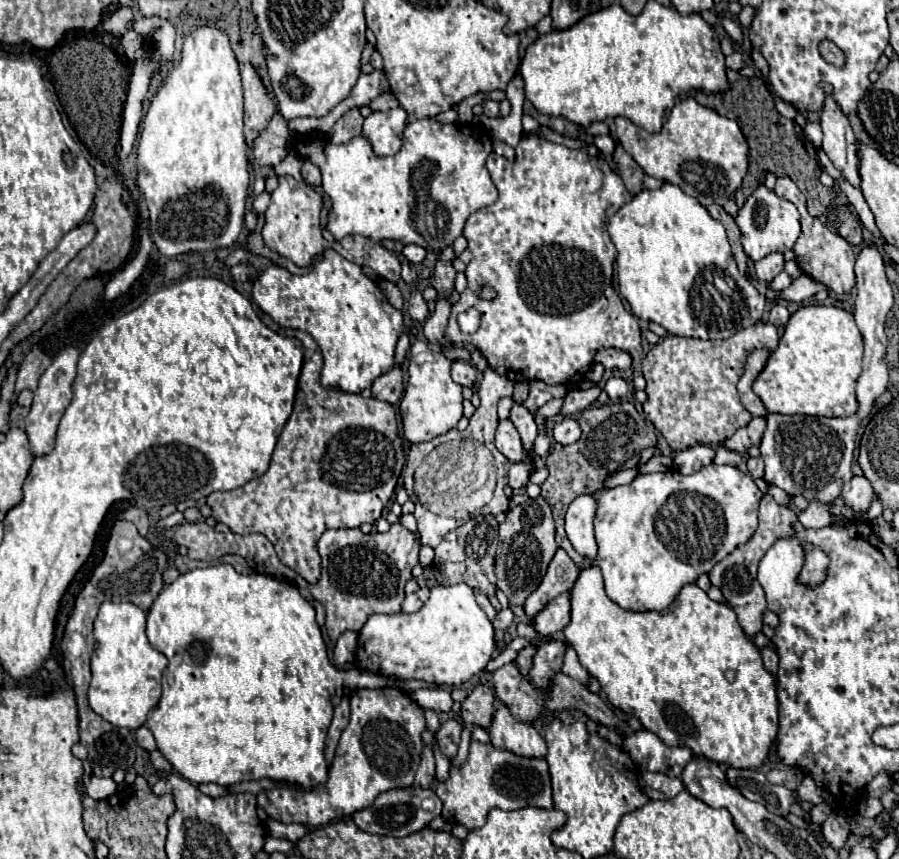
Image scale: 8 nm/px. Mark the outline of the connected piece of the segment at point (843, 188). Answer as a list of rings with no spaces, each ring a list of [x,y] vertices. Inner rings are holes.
[[[842,180],[840,184],[840,191],[847,196],[849,203],[855,209],[864,227],[871,232],[875,238],[883,239],[876,226],[874,216],[870,211],[860,189],[854,188],[846,180]]]

